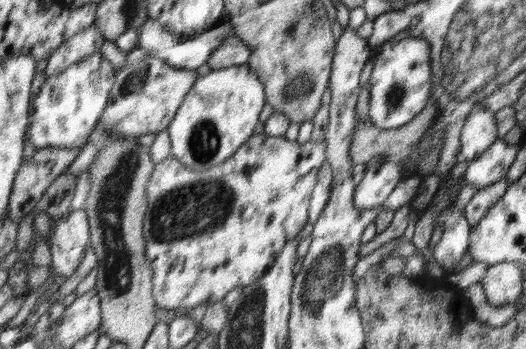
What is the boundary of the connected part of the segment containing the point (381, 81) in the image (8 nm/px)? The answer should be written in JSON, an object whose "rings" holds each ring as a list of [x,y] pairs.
{"rings":[[[390,38],[381,45],[381,51],[376,55],[375,65],[369,79],[368,117],[377,129],[395,129],[409,123],[419,115],[427,105],[431,104],[431,45],[423,38],[403,38],[396,42]]]}

